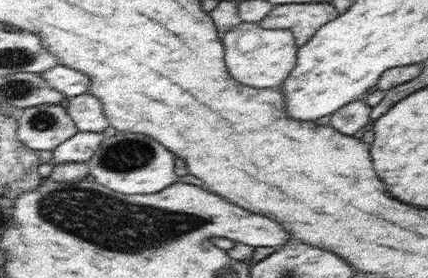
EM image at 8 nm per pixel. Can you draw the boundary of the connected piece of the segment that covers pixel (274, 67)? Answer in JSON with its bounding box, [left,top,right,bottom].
[221,22,298,89]

